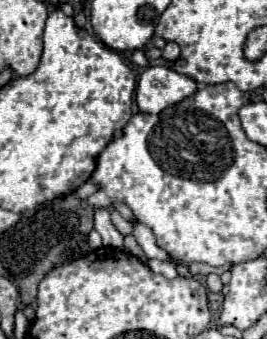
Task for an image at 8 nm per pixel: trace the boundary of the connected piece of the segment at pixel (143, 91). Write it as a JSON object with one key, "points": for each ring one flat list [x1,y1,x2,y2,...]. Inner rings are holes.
{"points":[[149,66,139,82,135,100,141,112,159,114,167,106,181,102,197,92,197,82,169,66]]}

